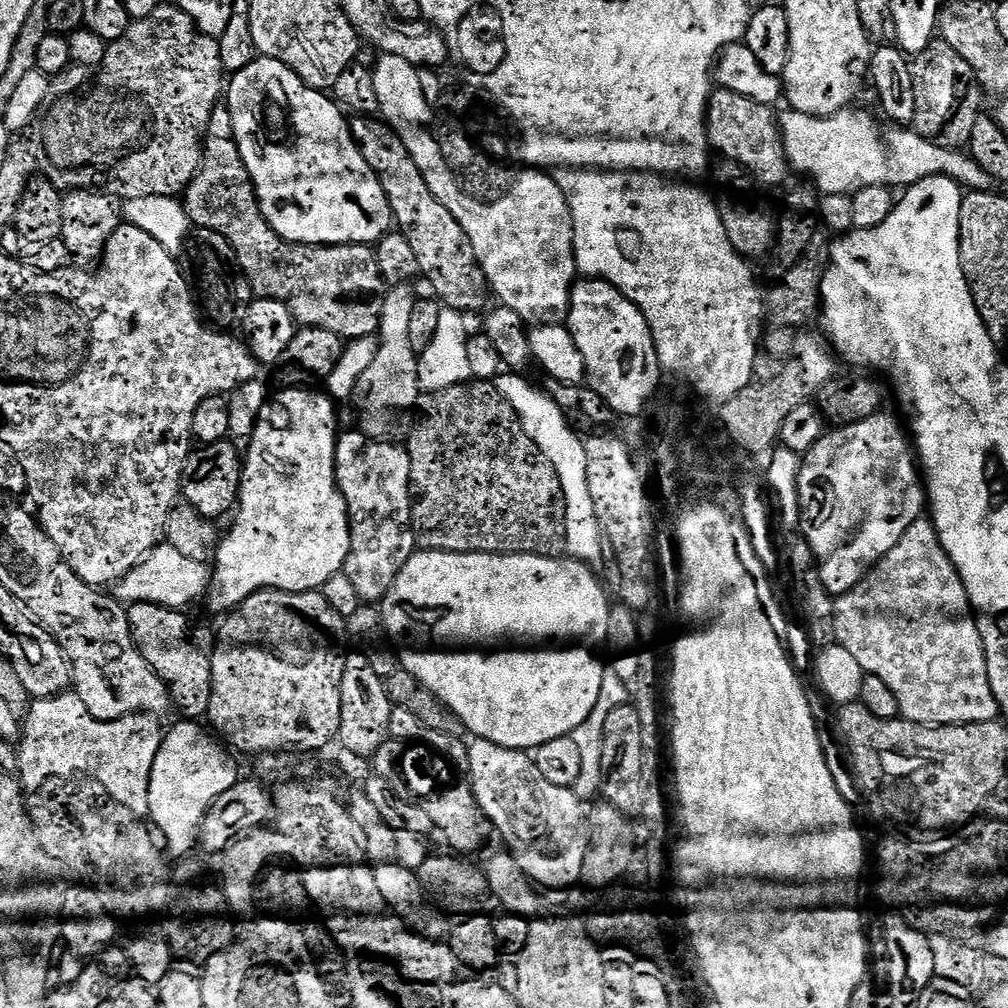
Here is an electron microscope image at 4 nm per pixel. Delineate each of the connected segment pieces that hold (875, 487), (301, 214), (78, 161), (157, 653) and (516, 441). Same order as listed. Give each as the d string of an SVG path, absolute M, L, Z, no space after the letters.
M877 414L862 422L845 424L824 434L803 457L798 474L798 517L803 539L814 550L820 577L833 597L844 595L864 579L882 557L926 512L926 488L905 425L892 416Z
M257 58L252 61L250 66L246 66L241 72L237 72L231 77L226 88L226 107L232 115L238 150L242 154L242 162L250 174L252 185L256 187L256 197L260 203L262 214L266 218L266 222L270 222L272 229L283 240L288 240L291 244L367 244L372 246L393 227L392 211L388 205L386 194L382 190L374 170L370 170L366 158L362 158L362 154L354 142L349 117L345 115L331 95L325 94L319 88L311 88L282 62Z
M166 2L149 16L133 19L126 34L109 43L106 58L102 58L97 68L70 66L57 77L64 92L60 96L78 96L76 92L80 90L88 90L90 94L78 96L76 104L70 98L58 98L68 104L42 102L38 118L52 120L52 124L42 126L39 134L52 166L67 162L68 147L72 144L73 166L80 172L89 172L101 189L125 201L151 196L176 198L187 190L202 163L202 138L208 133L208 123L226 88L217 37L201 32L190 14Z
M142 602L127 609L128 625L137 650L162 678L168 687L168 698L173 709L181 712L183 719L196 722L207 717L212 695L212 650L214 632L204 624L191 620L187 611L167 608L164 604Z
M471 379L463 384L455 384L437 392L424 392L416 401L414 417L416 425L406 439L410 454L410 486L412 487L412 529L416 543L421 549L437 552L532 552L535 556L556 556L565 547L566 502L562 494L562 482L558 482L558 470L538 450L538 446L526 434L516 411L506 397L496 389L495 383L487 380Z

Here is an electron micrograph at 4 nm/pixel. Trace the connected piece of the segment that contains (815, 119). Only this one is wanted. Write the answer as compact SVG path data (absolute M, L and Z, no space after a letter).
M791 106L785 109L784 113L779 113L778 119L789 169L793 173L801 172L804 176L816 176L814 184L821 193L833 192L847 196L862 188L891 186L893 189L903 189L931 176L951 176L957 184L968 190L988 190L993 187L992 175L967 151L943 148L907 127L896 126L891 129L892 149L888 149L879 126L864 112L845 110L835 112L833 116L808 116Z

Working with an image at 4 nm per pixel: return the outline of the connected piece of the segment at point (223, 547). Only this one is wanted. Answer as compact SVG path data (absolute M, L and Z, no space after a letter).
M285 387L269 399L266 406L262 406L262 414L256 423L256 429L252 439L246 445L246 455L242 460L240 474L240 499L235 509L236 525L229 532L223 533L220 544L216 548L214 567L210 572L210 587L206 592L206 601L219 614L227 614L237 608L247 596L253 596L256 592L263 592L265 588L276 588L279 592L315 592L323 589L326 578L338 574L344 567L348 551L350 550L350 530L348 529L348 507L344 501L344 495L340 493L340 487L336 484L336 428L337 405L331 396L320 390L309 390L307 387Z

